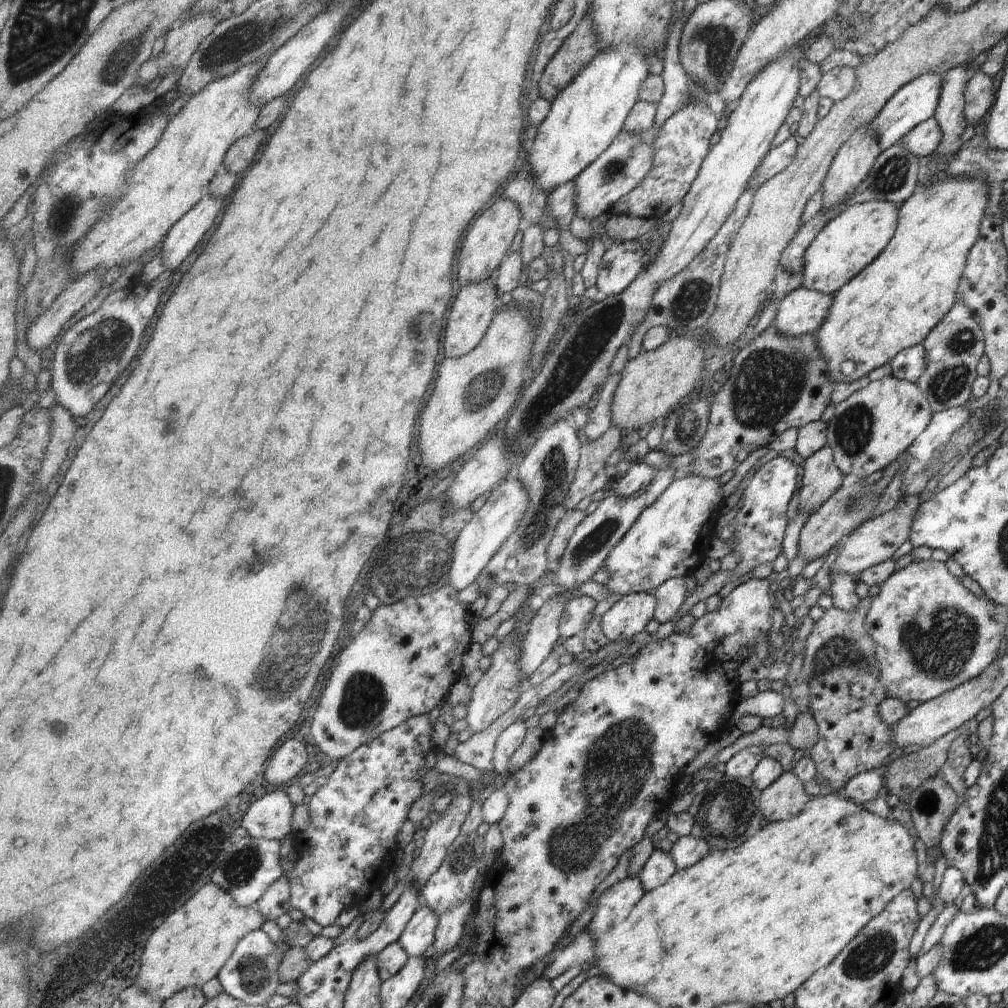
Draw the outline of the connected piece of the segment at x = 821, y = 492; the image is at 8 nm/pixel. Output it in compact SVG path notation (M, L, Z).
M825 445L804 459L797 512L810 515L841 486L844 474L833 462L831 448Z

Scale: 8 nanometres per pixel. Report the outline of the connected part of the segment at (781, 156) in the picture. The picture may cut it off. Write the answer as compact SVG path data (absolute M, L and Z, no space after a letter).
M790 136L783 142L780 142L779 146L770 148L767 151L758 167L753 171L753 178L748 180L748 184L758 187L765 180L769 180L775 174L779 174L793 162L795 154L797 154L797 143L795 142L795 136Z

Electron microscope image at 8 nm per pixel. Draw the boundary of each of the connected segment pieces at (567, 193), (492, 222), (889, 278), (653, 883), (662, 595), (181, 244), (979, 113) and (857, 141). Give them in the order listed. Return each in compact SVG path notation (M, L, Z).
M575 180L567 182L565 186L561 186L559 190L555 190L548 196L548 206L551 210L551 217L557 222L557 232L568 231L569 225L575 216L577 216L577 206L575 206L575 196L577 196L577 188L575 188Z
M501 196L494 202L489 210L485 210L477 222L473 224L473 230L469 230L465 244L463 244L463 254L459 256L457 262L458 280L461 287L477 282L485 282L492 277L506 258L506 253L519 229L523 229L523 214L519 210L516 202L511 202L508 198Z
M945 175L935 178L929 185L915 190L913 194L906 198L901 207L896 210L897 220L893 236L889 239L887 246L870 262L859 274L856 274L853 278L849 279L839 290L836 290L831 296L831 306L825 314L825 320L821 323L821 326L813 333L815 338L815 346L817 346L817 352L819 356L825 360L825 372L829 376L829 380L833 384L841 384L841 382L853 382L861 378L861 376L867 375L873 368L879 368L883 364L889 363L893 360L893 356L907 347L913 345L920 345L931 329L947 314L947 311L952 307L955 302L955 289L957 288L957 281L961 276L965 264L965 257L969 252L973 243L979 238L979 223L983 214L985 214L985 208L987 208L987 182L983 180L977 180L975 176L973 178L963 178L963 176L951 176Z
M657 848L653 850L638 877L647 893L663 886L677 870L677 864L673 862L670 852L663 852Z
M683 577L670 578L656 588L654 596L658 602L655 612L657 623L671 622L679 614L679 610L688 596L687 582Z
M207 195L169 230L159 252L165 270L177 270L201 244L215 226L219 212L223 210L223 201L223 198Z
M980 70L975 72L963 89L963 116L965 124L977 128L980 118L991 108L994 100L994 90L991 90L993 80Z
M859 126L857 130L853 130L853 134L837 150L837 154L835 154L835 158L831 161L825 178L821 182L821 210L827 210L829 206L837 206L839 202L845 202L845 198L849 198L849 194L853 194L853 190L869 174L873 161L881 151L873 130L869 130L867 126Z

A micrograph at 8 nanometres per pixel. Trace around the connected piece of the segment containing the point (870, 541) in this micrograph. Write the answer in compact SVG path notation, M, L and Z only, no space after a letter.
M919 495L900 496L894 507L880 515L860 524L851 534L848 534L842 544L839 555L828 566L831 574L858 575L863 570L871 568L884 560L890 559L893 552L909 539L913 514L917 510Z

